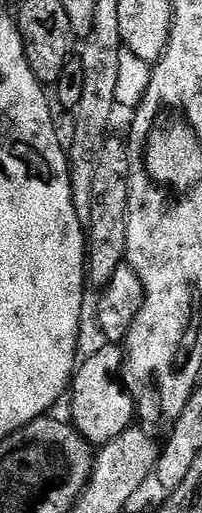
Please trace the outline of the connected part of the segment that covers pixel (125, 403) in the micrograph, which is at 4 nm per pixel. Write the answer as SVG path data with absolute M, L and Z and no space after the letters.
M104 345L100 347L98 351L94 351L89 358L82 360L82 362L78 364L77 370L73 376L73 382L69 387L72 415L70 418L73 420L75 430L78 431L84 439L94 441L99 445L108 443L111 439L119 438L121 432L126 431L128 427L136 422L135 408L137 408L137 402L134 395L127 390L124 380L121 378L125 355L120 348L118 351L115 347L118 346Z

